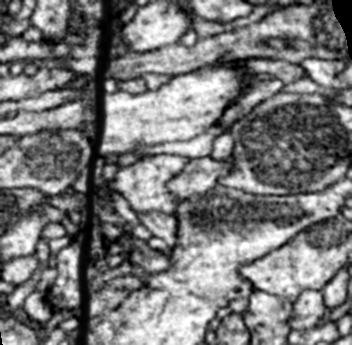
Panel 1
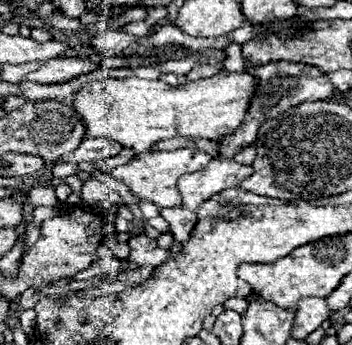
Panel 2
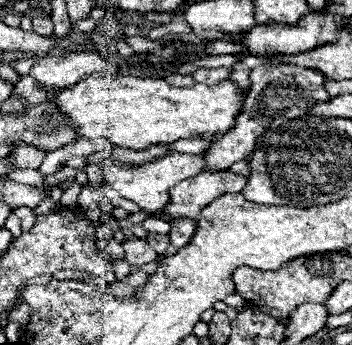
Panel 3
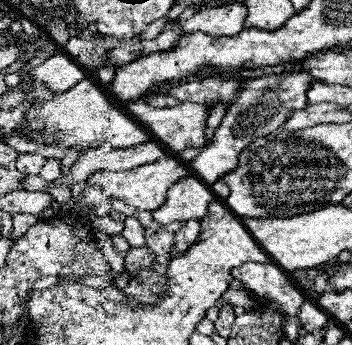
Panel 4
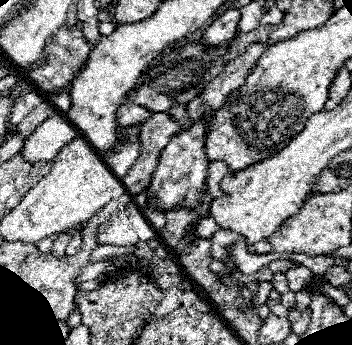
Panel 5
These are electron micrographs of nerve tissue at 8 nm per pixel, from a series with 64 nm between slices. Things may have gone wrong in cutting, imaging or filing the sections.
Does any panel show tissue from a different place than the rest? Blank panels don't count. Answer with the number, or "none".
none

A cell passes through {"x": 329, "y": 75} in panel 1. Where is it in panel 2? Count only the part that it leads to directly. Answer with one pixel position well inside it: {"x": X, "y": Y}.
{"x": 344, "y": 80}

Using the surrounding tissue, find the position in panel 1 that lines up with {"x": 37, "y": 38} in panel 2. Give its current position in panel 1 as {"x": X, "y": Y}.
{"x": 24, "y": 71}

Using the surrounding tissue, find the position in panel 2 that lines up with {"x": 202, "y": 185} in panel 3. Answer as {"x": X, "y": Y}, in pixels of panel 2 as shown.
{"x": 204, "y": 181}

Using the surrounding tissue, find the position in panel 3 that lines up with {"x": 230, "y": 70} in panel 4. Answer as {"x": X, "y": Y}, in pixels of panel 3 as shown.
{"x": 248, "y": 58}

